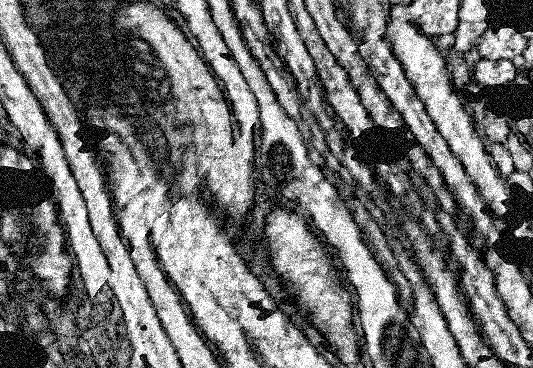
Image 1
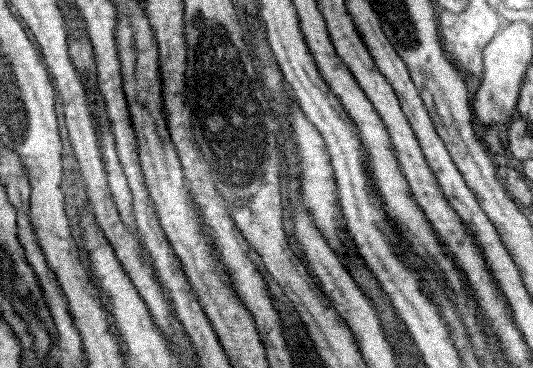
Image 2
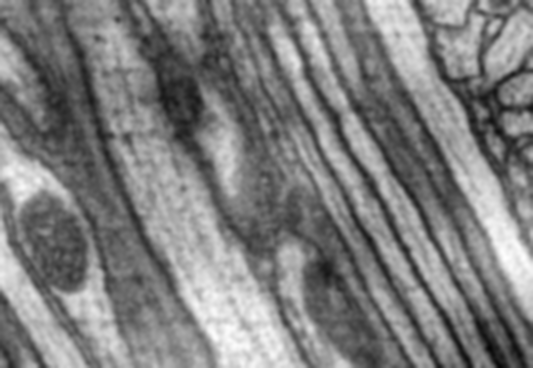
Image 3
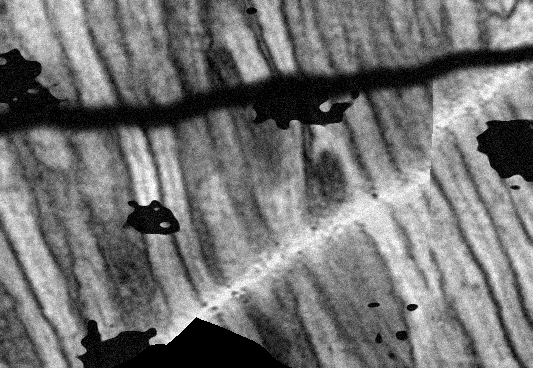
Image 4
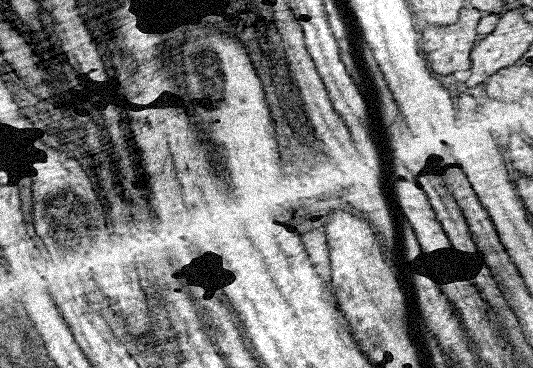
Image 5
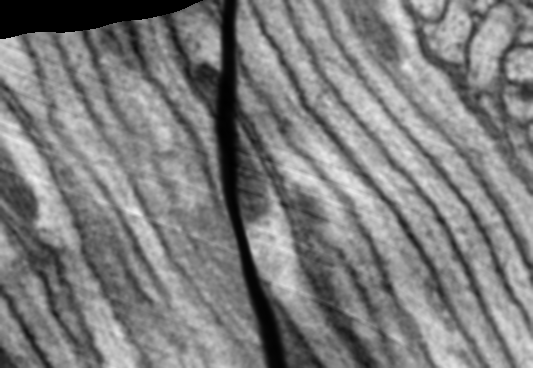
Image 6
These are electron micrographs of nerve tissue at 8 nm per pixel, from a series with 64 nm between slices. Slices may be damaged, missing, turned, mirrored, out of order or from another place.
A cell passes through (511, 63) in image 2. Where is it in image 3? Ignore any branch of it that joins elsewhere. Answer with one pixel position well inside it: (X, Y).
(523, 32)

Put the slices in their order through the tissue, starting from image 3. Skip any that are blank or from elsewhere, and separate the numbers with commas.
3, 5, 1, 4, 6, 2

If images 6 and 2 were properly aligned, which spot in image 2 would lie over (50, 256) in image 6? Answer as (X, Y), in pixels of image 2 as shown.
(26, 185)

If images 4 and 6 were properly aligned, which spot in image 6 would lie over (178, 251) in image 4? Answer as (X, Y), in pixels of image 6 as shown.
(200, 296)

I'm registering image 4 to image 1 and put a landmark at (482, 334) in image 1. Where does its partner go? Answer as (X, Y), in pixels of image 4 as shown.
(531, 317)

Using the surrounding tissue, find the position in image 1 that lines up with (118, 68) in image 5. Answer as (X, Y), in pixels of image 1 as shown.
(53, 56)

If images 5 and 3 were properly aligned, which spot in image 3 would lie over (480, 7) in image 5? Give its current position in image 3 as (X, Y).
(486, 10)

